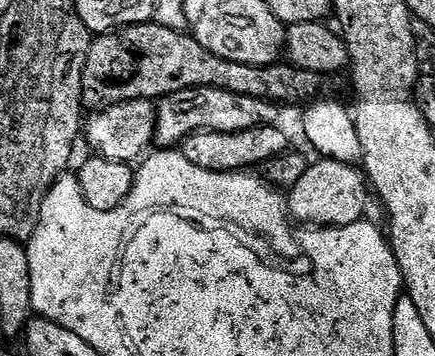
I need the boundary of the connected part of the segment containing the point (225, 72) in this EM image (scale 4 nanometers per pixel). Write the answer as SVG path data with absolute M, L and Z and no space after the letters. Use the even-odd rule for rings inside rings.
M149 21L118 27L93 38L82 77L82 93L84 103L92 109L113 107L115 103L135 99L159 101L170 93L191 87L213 87L226 93L238 93L238 97L258 97L277 105L307 105L325 94L323 78L325 76L319 71L294 67L288 61L277 61L264 67L228 61L218 57L218 53L210 53L206 45L198 45L188 31L166 29Z

